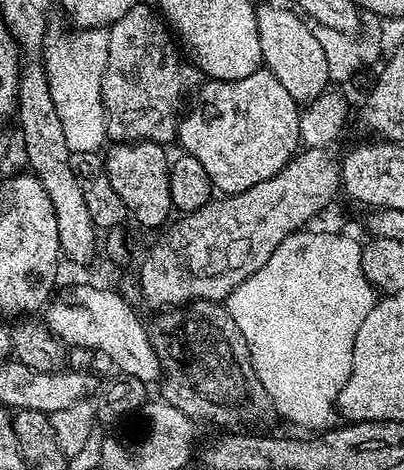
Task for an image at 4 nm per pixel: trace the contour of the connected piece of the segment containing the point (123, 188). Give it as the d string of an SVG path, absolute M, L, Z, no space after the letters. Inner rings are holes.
M119 142L108 150L104 155L106 174L128 213L137 217L141 226L164 227L170 221L169 214L174 213L169 183L171 158L165 155L166 147L160 142Z

